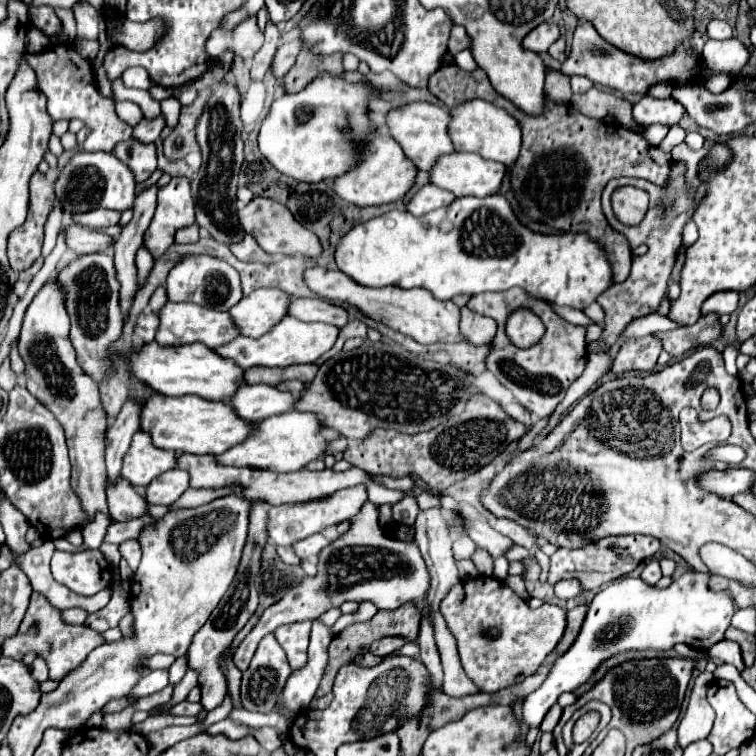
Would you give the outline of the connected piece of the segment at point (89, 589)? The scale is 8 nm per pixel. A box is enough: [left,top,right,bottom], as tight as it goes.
[51,549,113,595]

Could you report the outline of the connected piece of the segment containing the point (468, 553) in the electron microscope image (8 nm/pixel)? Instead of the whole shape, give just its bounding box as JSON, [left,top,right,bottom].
[452,534,476,561]

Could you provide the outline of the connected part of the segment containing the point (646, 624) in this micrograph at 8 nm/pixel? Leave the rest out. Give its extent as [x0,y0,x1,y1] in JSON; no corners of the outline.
[523,571,733,729]

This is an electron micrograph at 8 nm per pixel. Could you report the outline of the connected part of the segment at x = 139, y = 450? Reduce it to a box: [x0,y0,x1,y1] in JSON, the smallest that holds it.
[121,431,175,487]

